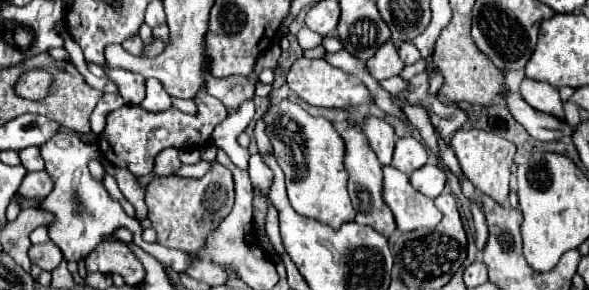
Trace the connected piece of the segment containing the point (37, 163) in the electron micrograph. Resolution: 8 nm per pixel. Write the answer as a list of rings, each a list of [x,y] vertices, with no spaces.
[[[26,147],[20,151],[20,161],[28,171],[41,171],[45,169],[45,162],[40,155],[38,147]]]

